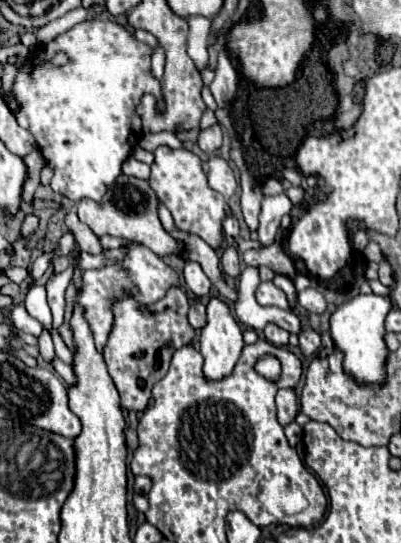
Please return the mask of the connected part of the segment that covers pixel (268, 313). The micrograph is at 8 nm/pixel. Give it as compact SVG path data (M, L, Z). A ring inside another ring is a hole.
M247 266L241 272L239 288L237 288L237 300L233 302L233 310L235 310L237 320L245 328L253 328L253 330L263 330L267 324L277 324L279 328L285 328L291 334L299 334L301 324L293 312L281 314L279 308L257 304L257 300L255 300L257 284L259 284L259 268Z

